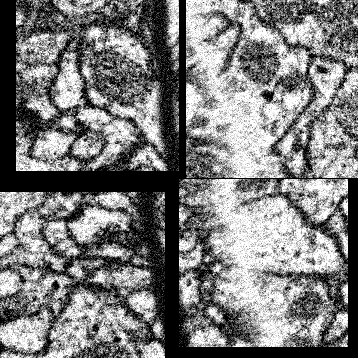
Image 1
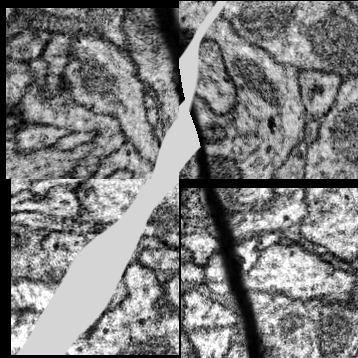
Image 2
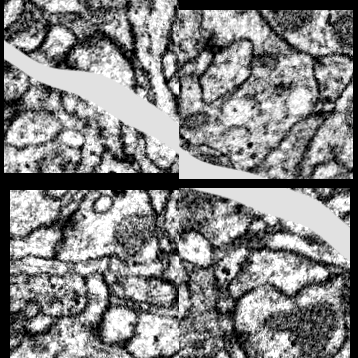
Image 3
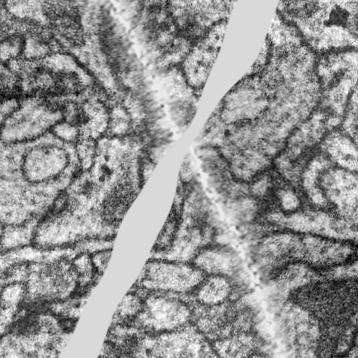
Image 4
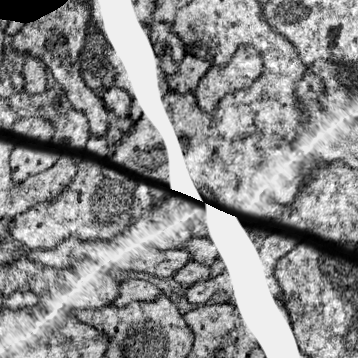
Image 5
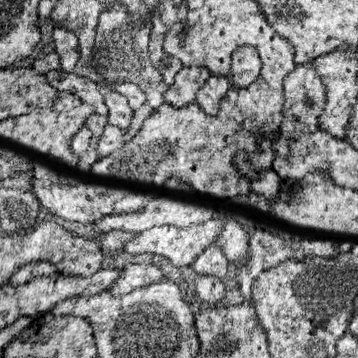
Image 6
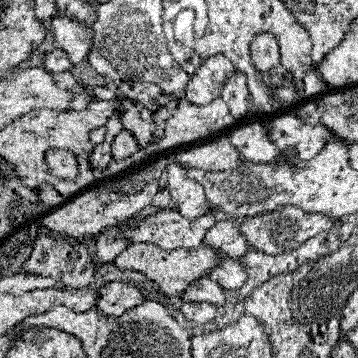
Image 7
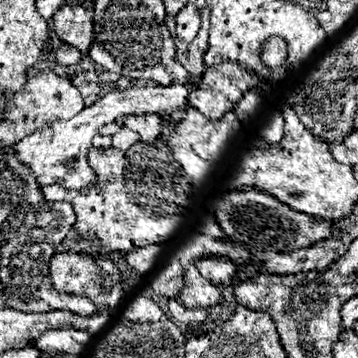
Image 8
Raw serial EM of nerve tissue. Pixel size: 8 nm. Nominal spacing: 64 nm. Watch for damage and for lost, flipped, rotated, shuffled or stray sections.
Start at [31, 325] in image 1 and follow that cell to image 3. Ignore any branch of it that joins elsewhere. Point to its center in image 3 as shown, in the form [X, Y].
[42, 322]

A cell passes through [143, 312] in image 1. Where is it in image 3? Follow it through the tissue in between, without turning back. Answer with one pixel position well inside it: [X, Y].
[119, 324]

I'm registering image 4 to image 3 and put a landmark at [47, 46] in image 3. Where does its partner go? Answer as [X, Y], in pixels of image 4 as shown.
[20, 56]

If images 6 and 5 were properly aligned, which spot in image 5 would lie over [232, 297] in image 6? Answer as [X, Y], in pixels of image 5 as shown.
[221, 299]

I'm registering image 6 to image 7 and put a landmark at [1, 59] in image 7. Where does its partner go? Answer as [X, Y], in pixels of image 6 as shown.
[0, 63]

